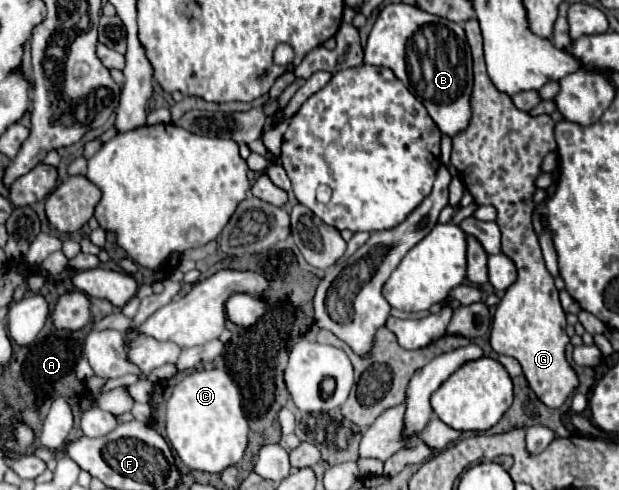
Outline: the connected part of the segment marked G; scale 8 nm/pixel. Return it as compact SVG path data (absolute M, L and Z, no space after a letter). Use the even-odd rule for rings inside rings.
M468 19L464 23L464 31L468 37L468 45L472 54L473 61L473 89L470 95L470 107L472 107L472 119L466 129L462 129L458 135L452 137L452 155L450 163L462 173L462 181L470 195L474 197L476 205L492 205L496 209L496 223L502 231L502 253L508 255L516 269L518 269L518 279L506 289L504 297L500 299L496 313L494 313L494 323L492 323L492 349L500 355L510 355L520 361L522 371L538 395L538 399L556 409L560 407L566 397L578 387L578 377L572 371L572 367L566 361L566 345L570 337L564 333L566 327L566 313L562 311L560 299L558 299L558 289L554 287L554 277L548 273L538 235L532 227L532 211L534 211L534 191L536 191L536 179L540 175L540 165L546 153L556 151L556 141L554 141L554 121L550 115L530 115L528 111L520 111L514 103L512 97L498 91L484 65L484 53L482 53L482 35L476 19Z

